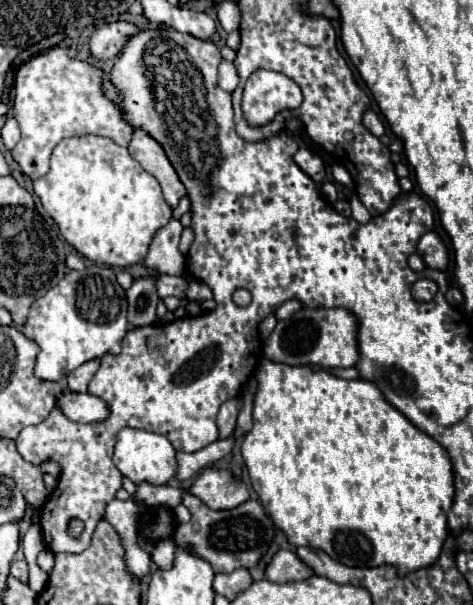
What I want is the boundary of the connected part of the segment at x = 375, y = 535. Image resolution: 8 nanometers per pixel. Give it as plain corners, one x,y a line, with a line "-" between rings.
262,360
256,372
258,380
258,392
254,396
254,414
252,418
256,420
252,430
246,434
244,444
242,444
242,456
250,472
252,488
260,496
262,506
270,514
272,522
276,528
284,532
288,542
292,546
310,546
310,548
320,548
324,550
332,560
354,566
354,568
376,568
376,566
396,566
398,574
410,574
412,570
420,570
420,566
432,566
436,558
440,556
440,550
448,538
448,512
452,508
454,500
454,474
452,474
452,464
448,460
446,450
434,440
428,438
422,430
416,430
404,414
400,414
394,406
390,406
380,390
366,380
342,380
332,374
328,374
322,368
312,368
312,366
288,366
288,364
276,364
270,360

